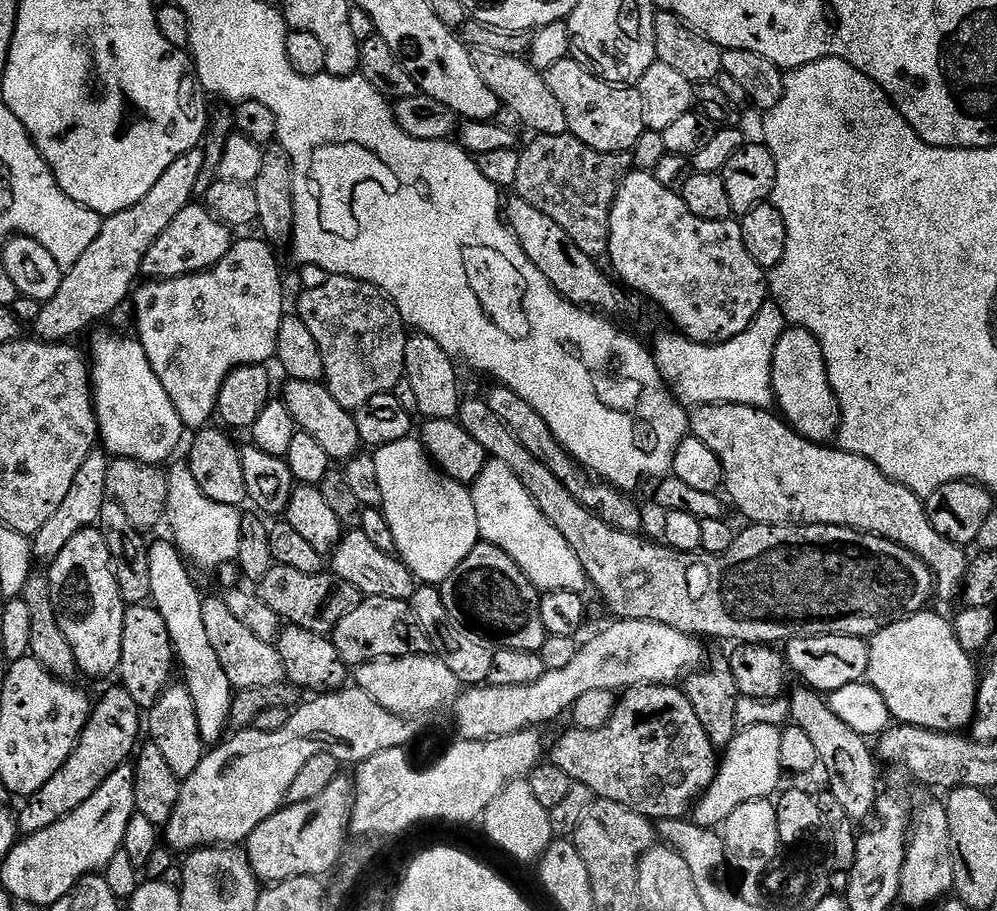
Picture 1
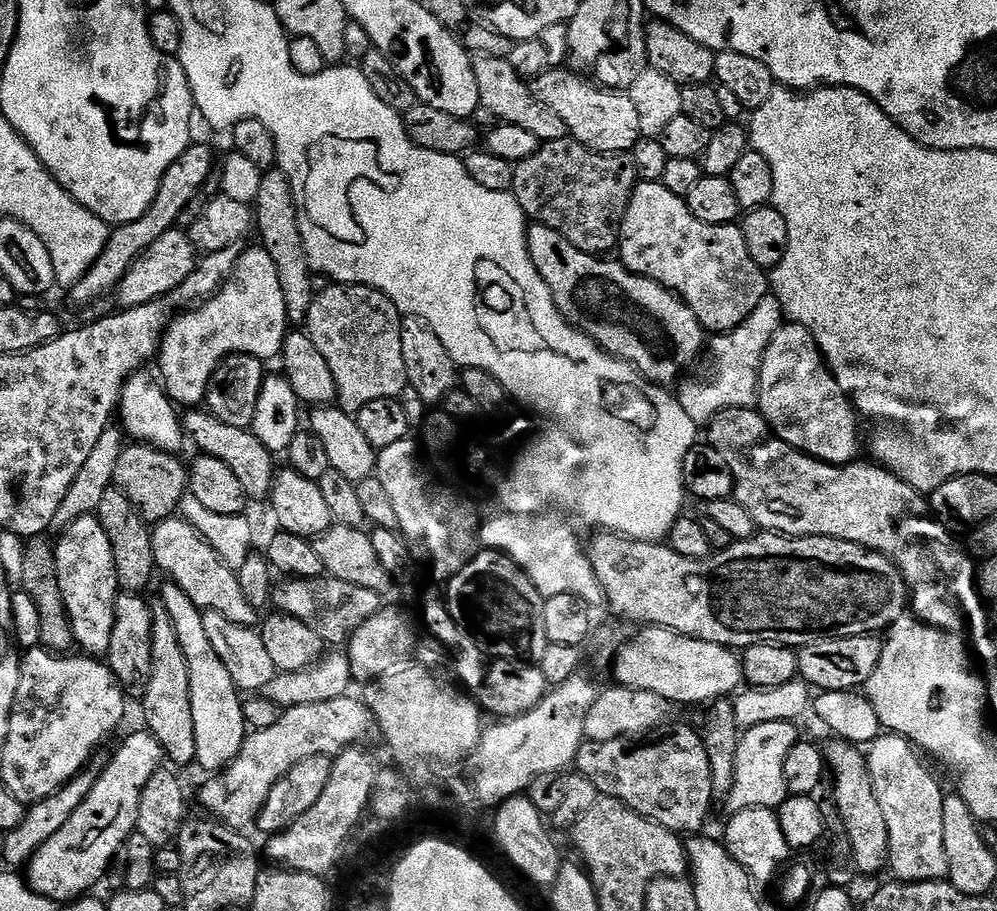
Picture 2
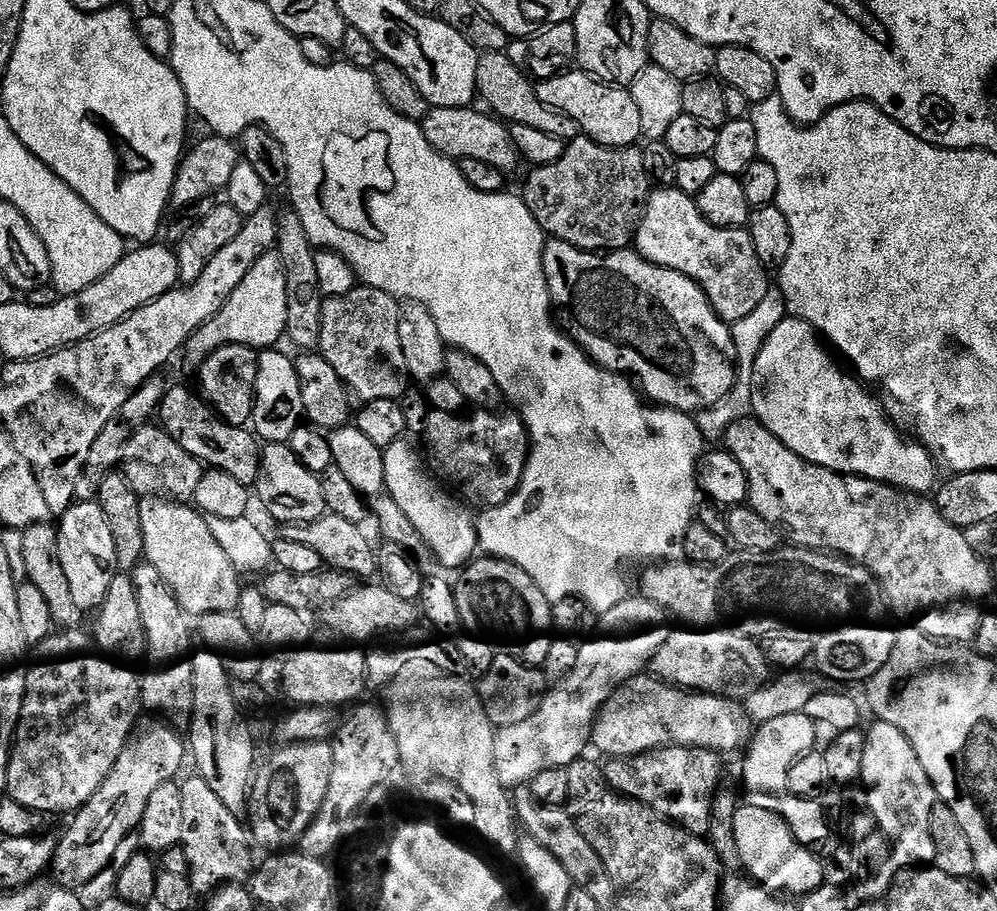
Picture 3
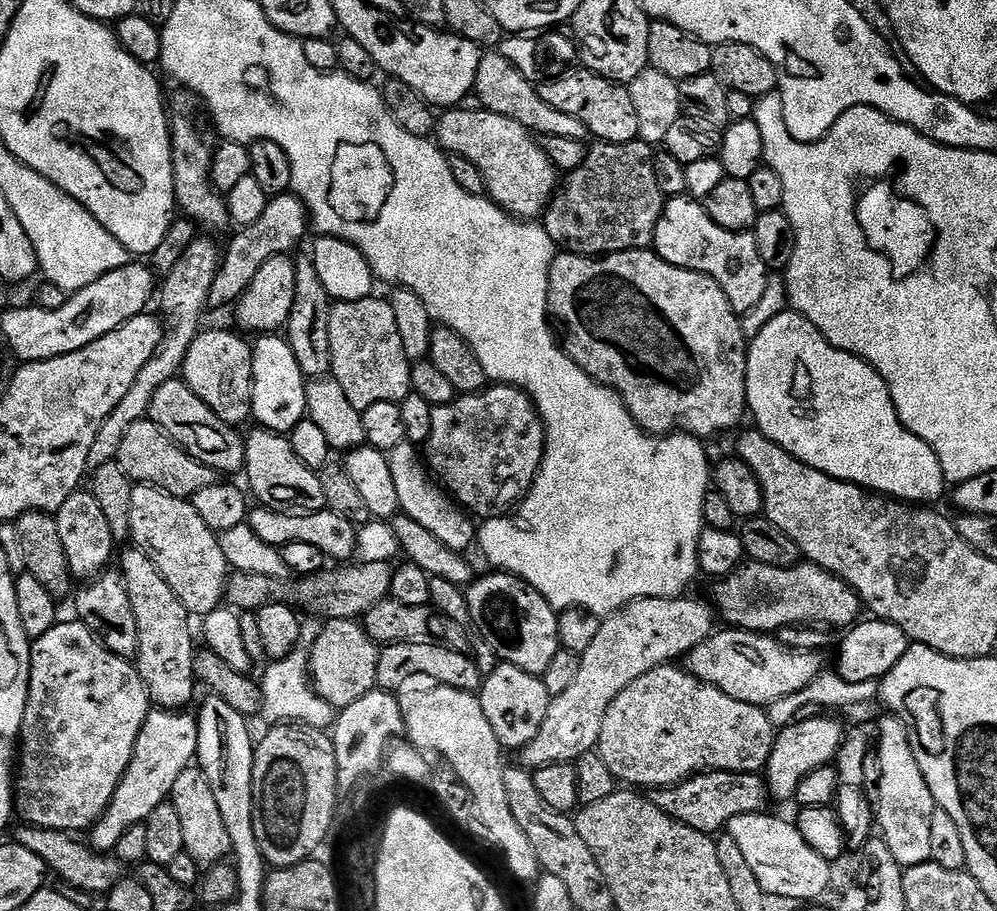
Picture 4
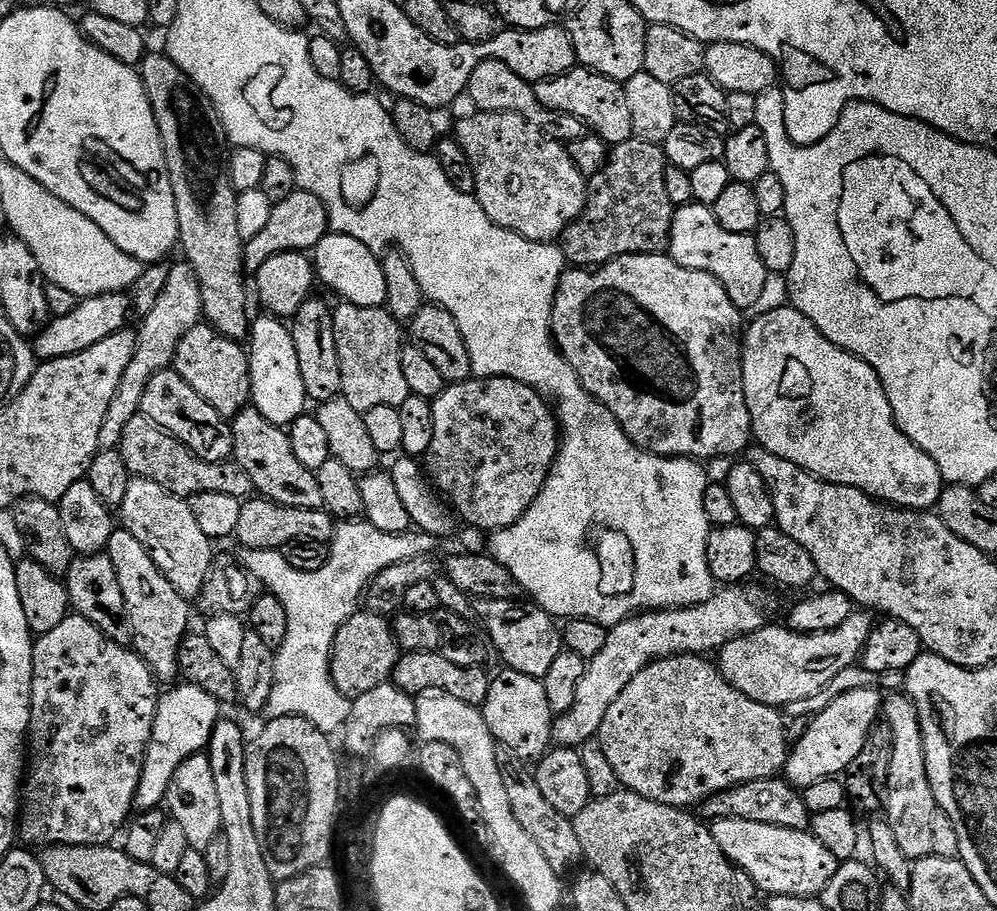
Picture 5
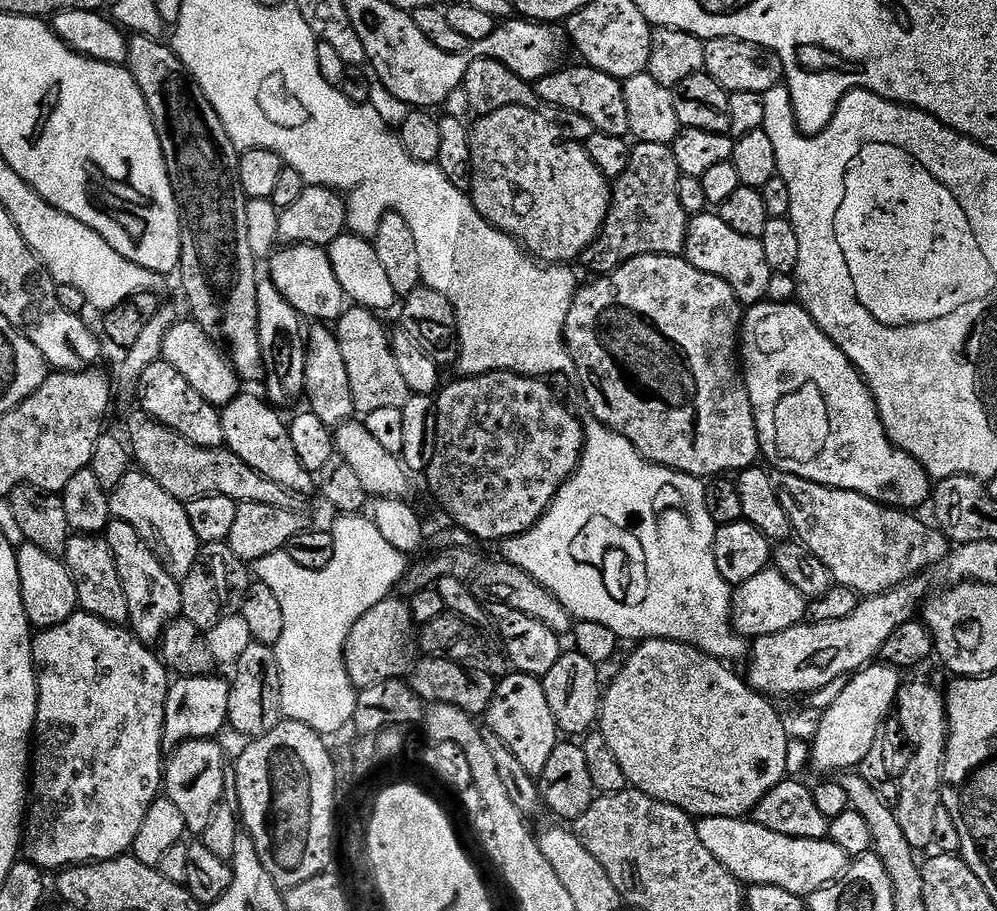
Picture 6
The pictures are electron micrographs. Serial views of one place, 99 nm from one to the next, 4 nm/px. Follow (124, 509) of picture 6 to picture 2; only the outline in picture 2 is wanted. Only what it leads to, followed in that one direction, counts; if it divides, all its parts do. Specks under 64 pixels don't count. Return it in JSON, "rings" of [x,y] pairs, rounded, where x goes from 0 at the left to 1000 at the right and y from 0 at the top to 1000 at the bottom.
{"rings":[[[174,569],[161,571],[152,580],[152,598],[157,625],[169,631],[168,636],[186,649],[187,656],[205,672],[218,672],[223,678],[231,678],[239,687],[257,689],[259,668],[248,659],[240,643],[238,629],[199,586],[190,571]]]}

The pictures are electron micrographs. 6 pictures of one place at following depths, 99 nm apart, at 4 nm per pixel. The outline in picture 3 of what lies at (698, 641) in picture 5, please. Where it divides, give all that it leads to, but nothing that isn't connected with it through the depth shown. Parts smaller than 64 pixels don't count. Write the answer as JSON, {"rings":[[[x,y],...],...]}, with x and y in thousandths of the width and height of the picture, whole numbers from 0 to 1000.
{"rings":[[[631,656],[620,661],[620,665],[616,665],[616,670],[608,670],[601,677],[602,695],[587,701],[581,708],[582,717],[576,735],[563,751],[557,752],[547,763],[538,783],[532,788],[528,788],[528,793],[520,793],[520,797],[508,797],[498,802],[495,814],[495,836],[499,845],[499,854],[506,859],[507,865],[517,867],[523,863],[533,862],[534,856],[540,854],[540,850],[544,850],[544,845],[570,843],[577,834],[583,833],[589,827],[586,824],[591,824],[598,786],[606,778],[608,769],[629,746],[643,741],[669,706],[672,694],[666,690],[666,681],[668,682],[666,668],[645,656]]]}

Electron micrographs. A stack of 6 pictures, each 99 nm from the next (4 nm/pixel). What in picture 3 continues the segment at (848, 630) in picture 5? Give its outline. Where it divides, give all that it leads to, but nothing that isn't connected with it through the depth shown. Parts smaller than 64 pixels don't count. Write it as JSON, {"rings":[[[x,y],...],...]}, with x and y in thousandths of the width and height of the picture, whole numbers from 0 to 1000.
{"rings":[[[721,692],[676,694],[655,722],[653,741],[659,746],[692,760],[708,760],[745,769],[771,750],[772,730],[767,712],[759,704]]]}

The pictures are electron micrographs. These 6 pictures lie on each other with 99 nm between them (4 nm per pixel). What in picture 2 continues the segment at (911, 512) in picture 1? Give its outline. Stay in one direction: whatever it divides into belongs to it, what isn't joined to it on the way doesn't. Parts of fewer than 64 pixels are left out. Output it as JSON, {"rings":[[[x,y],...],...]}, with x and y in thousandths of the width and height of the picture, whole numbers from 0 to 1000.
{"rings":[[[757,447],[727,448],[715,457],[708,473],[709,486],[714,487],[716,494],[724,498],[724,503],[728,503],[728,508],[736,520],[736,548],[752,562],[763,581],[780,584],[783,588],[845,591],[849,595],[857,595],[884,606],[886,610],[892,610],[902,621],[903,629],[913,642],[914,671],[935,689],[962,695],[968,688],[969,674],[984,666],[981,623],[978,618],[975,620],[976,611],[970,605],[967,607],[959,594],[962,592],[933,565],[932,550],[923,539],[913,535],[890,514],[878,507],[829,509],[806,496],[800,496],[796,490],[784,485],[776,477]]]}

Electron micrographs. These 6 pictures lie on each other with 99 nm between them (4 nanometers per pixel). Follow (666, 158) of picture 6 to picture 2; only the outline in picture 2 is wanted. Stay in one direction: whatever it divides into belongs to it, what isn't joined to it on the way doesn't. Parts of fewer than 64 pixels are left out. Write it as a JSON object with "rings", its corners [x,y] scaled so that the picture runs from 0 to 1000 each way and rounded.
{"rings":[[[573,151],[548,154],[541,165],[516,183],[513,212],[531,243],[560,252],[580,274],[605,282],[622,266],[622,249],[639,204],[633,170],[598,167]]]}

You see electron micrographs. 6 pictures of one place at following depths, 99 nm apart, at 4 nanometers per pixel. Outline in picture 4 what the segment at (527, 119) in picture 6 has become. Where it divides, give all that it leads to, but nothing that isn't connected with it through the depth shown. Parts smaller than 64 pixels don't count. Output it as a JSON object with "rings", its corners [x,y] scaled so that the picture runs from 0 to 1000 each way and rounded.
{"rings":[[[454,116],[440,124],[435,154],[446,168],[462,171],[475,178],[475,182],[483,187],[483,195],[489,205],[488,218],[523,244],[534,244],[545,238],[547,228],[560,210],[560,190],[546,167],[545,157],[531,145],[528,138],[524,138],[524,134],[516,134],[516,130],[495,125],[488,119],[480,122],[466,122]]]}

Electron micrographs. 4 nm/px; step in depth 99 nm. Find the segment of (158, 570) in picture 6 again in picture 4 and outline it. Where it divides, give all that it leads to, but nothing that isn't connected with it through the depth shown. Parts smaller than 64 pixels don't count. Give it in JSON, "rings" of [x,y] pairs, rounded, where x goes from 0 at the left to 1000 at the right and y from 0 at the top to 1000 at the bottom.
{"rings":[[[128,599],[121,610],[119,607],[118,627],[126,639],[126,652],[130,652],[130,666],[138,683],[138,714],[134,728],[148,759],[148,767],[157,778],[166,782],[188,778],[199,756],[195,740],[193,689],[189,686],[191,674],[187,665],[179,661],[179,652],[171,648],[166,634],[158,630],[158,621],[154,621],[140,602]]]}

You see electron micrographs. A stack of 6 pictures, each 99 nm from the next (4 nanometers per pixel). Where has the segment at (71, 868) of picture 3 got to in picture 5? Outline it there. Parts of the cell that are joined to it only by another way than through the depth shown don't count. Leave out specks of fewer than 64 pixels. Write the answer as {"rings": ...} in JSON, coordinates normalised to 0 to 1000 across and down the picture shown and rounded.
{"rings":[[[188,749],[178,750],[170,754],[161,763],[158,775],[156,776],[156,787],[152,798],[152,809],[148,816],[148,822],[144,829],[144,849],[138,858],[136,868],[135,886],[140,891],[149,891],[151,887],[160,887],[168,879],[171,858],[175,855],[175,850],[183,836],[192,830],[200,830],[208,822],[211,810],[215,806],[215,797],[223,789],[223,775],[207,757]]]}

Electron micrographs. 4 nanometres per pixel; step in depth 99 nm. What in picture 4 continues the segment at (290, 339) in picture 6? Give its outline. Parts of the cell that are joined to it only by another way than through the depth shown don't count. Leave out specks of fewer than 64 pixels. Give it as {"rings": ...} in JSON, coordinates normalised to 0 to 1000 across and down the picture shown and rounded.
{"rings":[[[265,367],[261,374],[253,378],[253,401],[255,402],[255,437],[253,438],[253,457],[262,470],[282,476],[292,475],[301,461],[306,460],[307,414],[291,384],[288,372],[281,367]]]}

